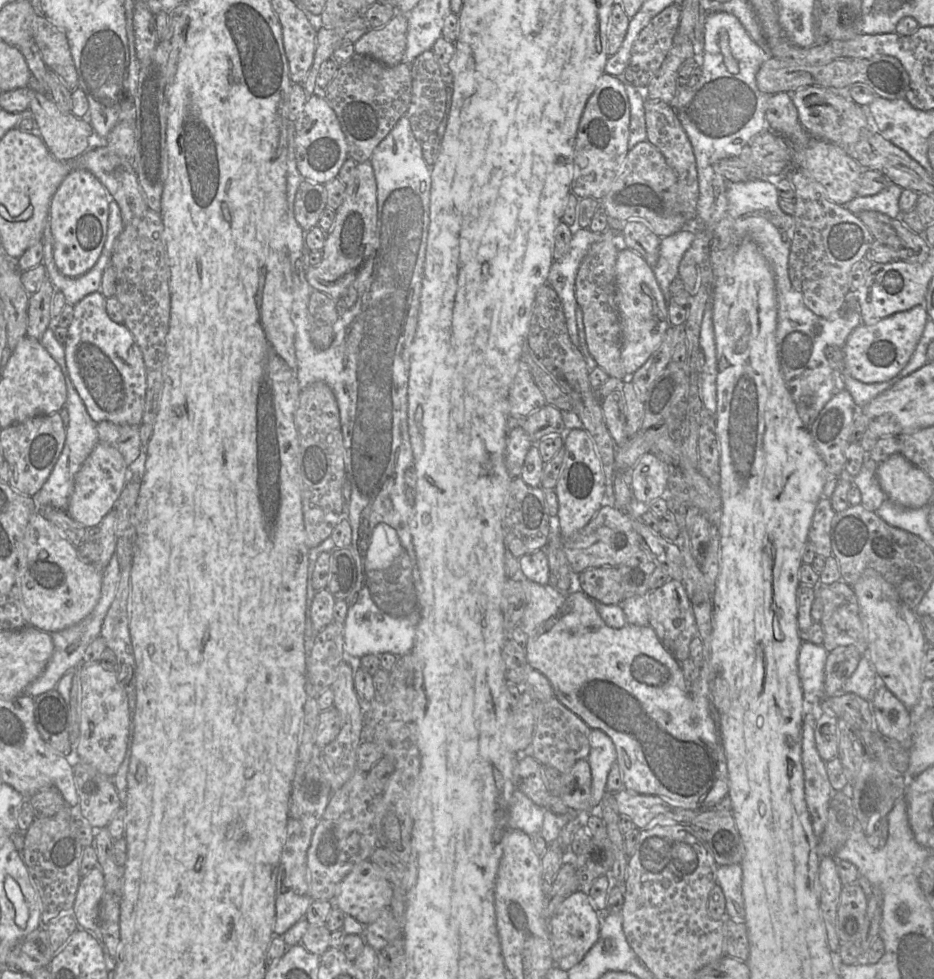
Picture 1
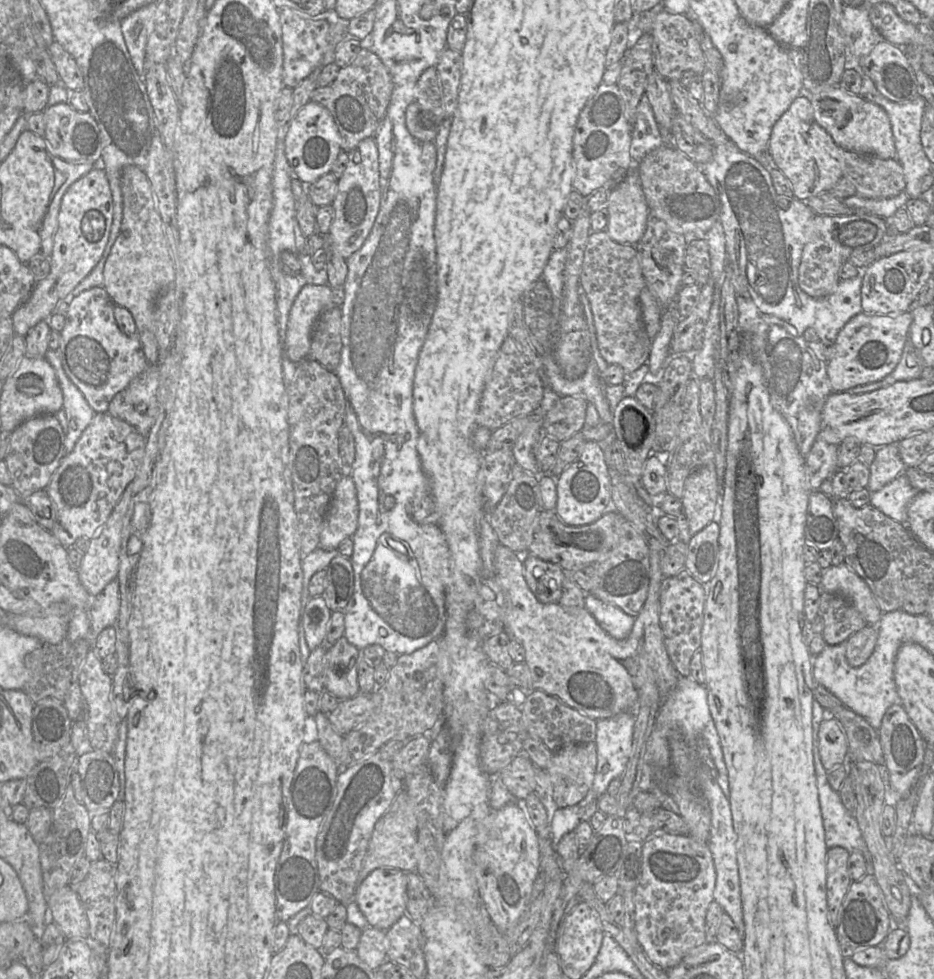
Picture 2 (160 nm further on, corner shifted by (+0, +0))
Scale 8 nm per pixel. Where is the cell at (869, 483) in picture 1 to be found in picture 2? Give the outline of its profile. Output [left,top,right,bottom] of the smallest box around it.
[867,443,907,492]

